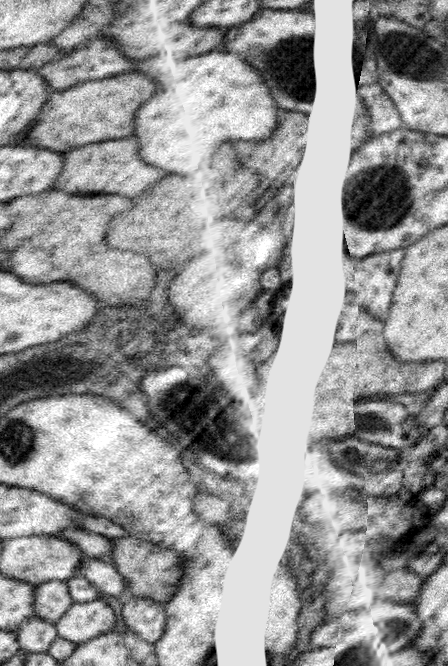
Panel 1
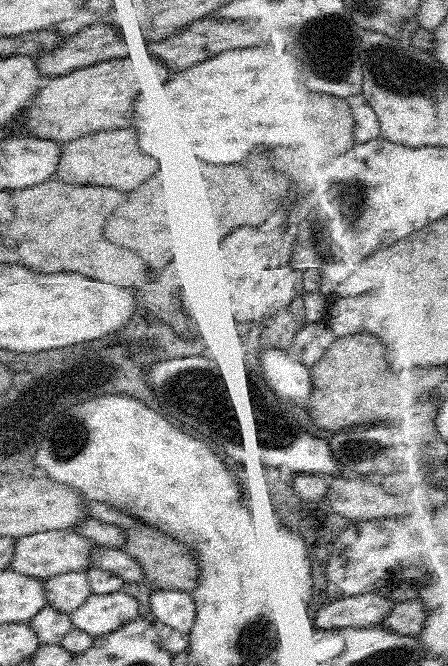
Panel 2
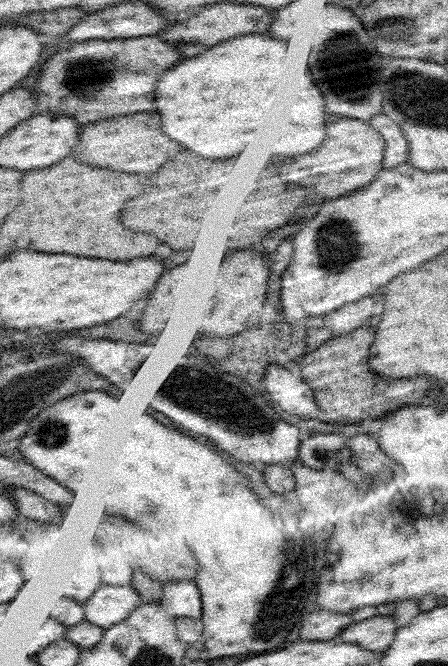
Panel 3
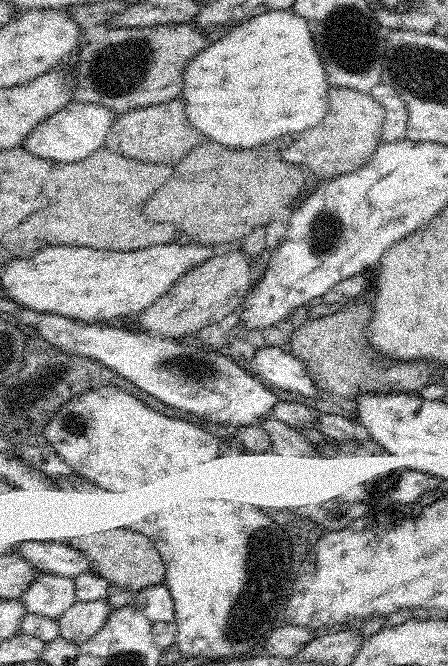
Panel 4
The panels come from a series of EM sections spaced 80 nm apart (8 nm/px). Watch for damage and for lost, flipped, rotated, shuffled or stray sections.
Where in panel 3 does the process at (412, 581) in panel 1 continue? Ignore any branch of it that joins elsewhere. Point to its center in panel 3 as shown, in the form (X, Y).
(376, 635)

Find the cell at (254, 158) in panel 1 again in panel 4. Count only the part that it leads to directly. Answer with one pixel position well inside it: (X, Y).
(351, 134)

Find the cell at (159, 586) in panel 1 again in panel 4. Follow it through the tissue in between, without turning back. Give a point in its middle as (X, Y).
(124, 558)

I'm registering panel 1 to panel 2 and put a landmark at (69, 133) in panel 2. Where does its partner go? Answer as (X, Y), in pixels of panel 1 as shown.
(84, 144)

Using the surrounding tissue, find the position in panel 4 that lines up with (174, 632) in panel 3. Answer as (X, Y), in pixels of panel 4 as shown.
(152, 638)

